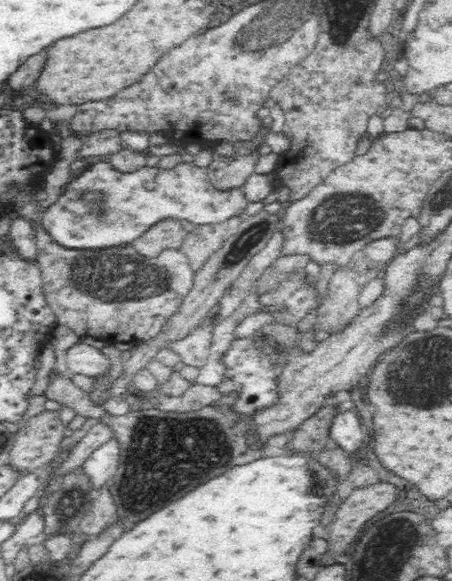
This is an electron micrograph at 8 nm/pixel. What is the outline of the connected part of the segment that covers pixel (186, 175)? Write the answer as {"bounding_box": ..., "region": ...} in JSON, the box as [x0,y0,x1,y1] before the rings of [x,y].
{"bounding_box":[41,162,250,250],"region":[[[106,162],[94,164],[67,184],[67,190],[42,214],[41,226],[46,234],[64,248],[70,250],[97,249],[130,244],[153,222],[162,217],[178,217],[196,225],[220,224],[230,218],[246,215],[250,200],[243,185],[218,190],[210,182],[206,168],[193,163],[182,163],[163,170],[157,167],[144,167],[134,174],[118,174]]]}

